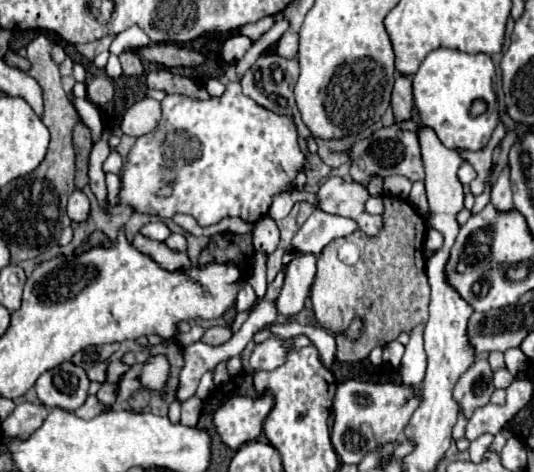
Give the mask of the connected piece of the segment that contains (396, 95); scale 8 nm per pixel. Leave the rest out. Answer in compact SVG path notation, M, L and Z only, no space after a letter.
M398 76L396 84L394 84L394 90L392 90L392 112L394 112L394 120L396 122L412 120L412 106L414 106L412 78Z

